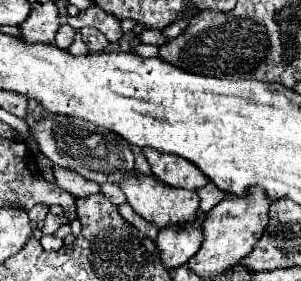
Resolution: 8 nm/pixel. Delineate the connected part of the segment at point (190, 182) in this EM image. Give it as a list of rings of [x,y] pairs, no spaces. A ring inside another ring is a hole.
[[[143,148],[143,154],[151,166],[151,172],[169,186],[199,190],[209,182],[209,178],[185,158],[179,158],[175,154],[161,154],[153,148]]]

